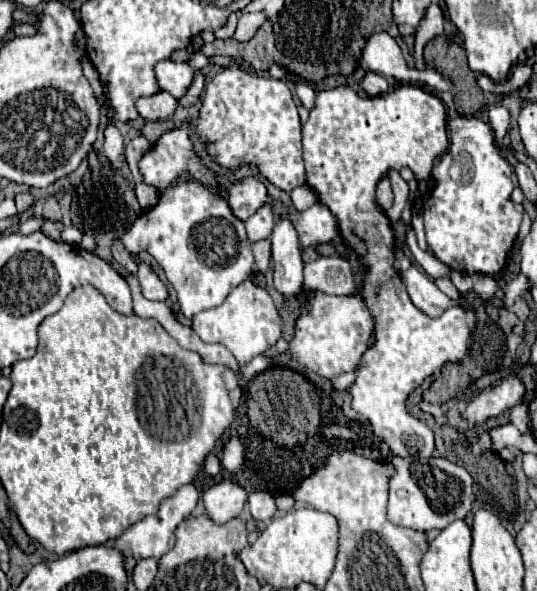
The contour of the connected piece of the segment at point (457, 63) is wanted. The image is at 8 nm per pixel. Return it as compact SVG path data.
M441 35L427 43L425 63L435 71L441 71L445 79L455 85L455 105L459 115L473 117L481 107L487 105L487 97L477 85L477 75L469 69L465 49Z

